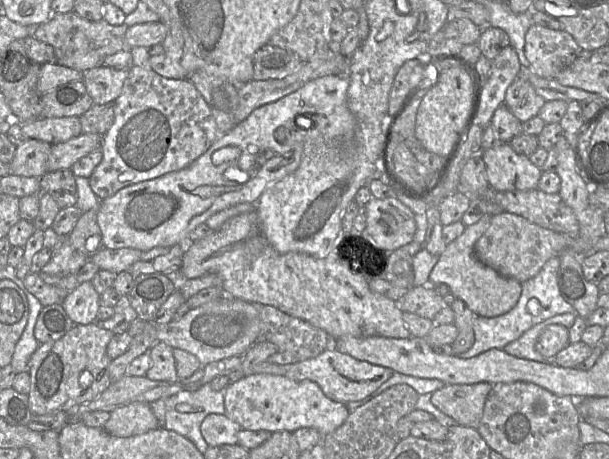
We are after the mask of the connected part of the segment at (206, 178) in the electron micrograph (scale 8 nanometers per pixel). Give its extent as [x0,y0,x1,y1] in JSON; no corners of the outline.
[97,75,357,252]

